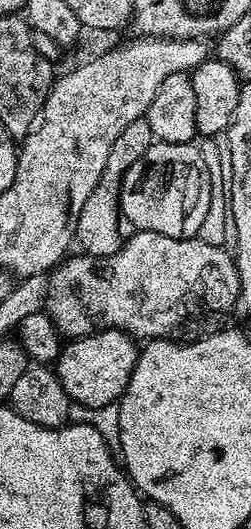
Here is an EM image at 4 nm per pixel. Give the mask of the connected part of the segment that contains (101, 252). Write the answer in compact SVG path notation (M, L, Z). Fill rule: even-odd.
M141 118L130 124L132 128L126 126L126 130L122 130L122 134L118 134L118 138L114 138L114 146L110 146L110 158L106 162L104 173L100 175L100 181L94 186L90 198L86 198L76 219L75 239L78 244L80 240L81 246L84 247L81 249L87 255L97 258L113 256L121 246L120 184L124 181L126 170L130 170L130 166L134 166L134 162L138 162L136 156L142 158L140 152L146 154L146 150L150 150L150 146L154 142L147 119Z

